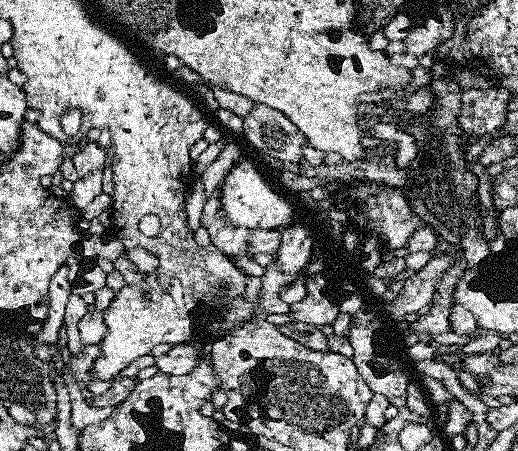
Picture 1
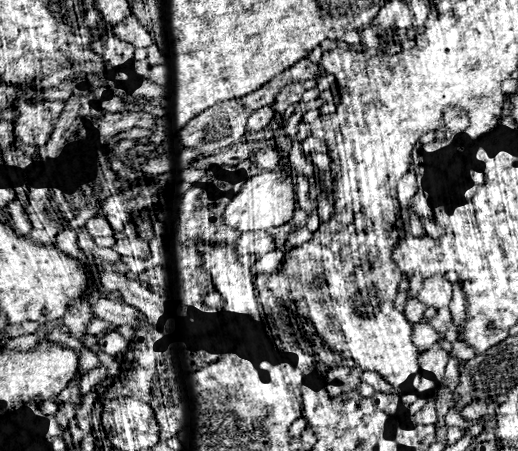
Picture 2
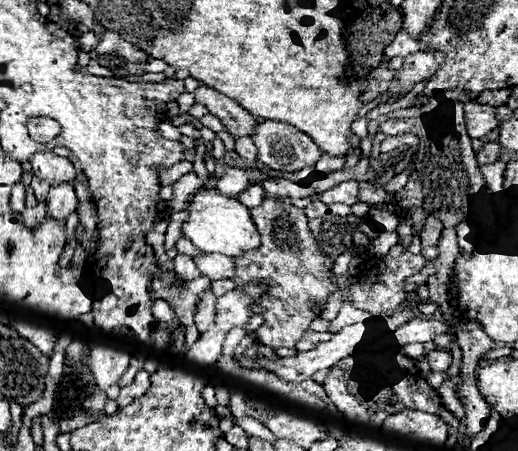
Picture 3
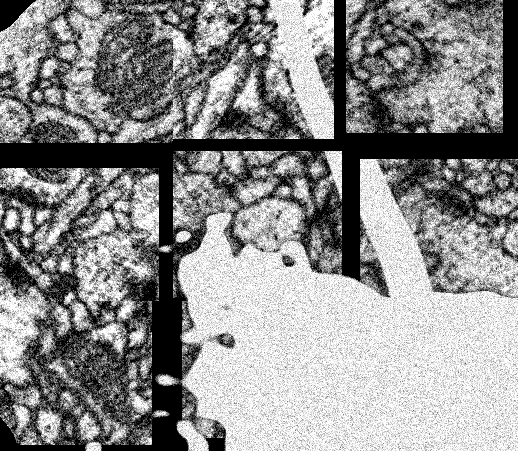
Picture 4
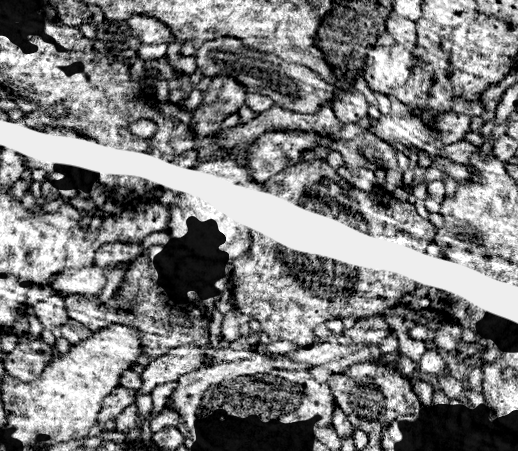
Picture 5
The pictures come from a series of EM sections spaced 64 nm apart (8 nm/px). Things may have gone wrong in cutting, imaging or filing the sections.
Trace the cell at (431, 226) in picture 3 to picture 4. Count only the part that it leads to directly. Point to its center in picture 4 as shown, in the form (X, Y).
(81, 321)

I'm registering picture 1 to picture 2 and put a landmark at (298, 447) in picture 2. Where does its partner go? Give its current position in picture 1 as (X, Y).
(214, 410)

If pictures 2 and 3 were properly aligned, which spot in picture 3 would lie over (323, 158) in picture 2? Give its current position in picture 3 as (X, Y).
(173, 184)

